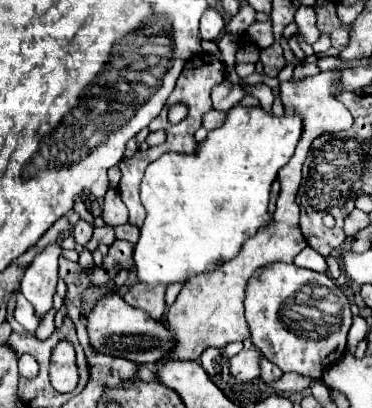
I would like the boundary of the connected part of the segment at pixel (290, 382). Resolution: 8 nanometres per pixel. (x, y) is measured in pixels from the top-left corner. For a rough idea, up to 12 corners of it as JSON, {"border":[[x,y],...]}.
{"border":[[283,374],[269,386],[277,392],[299,392],[313,384],[311,378]]}

